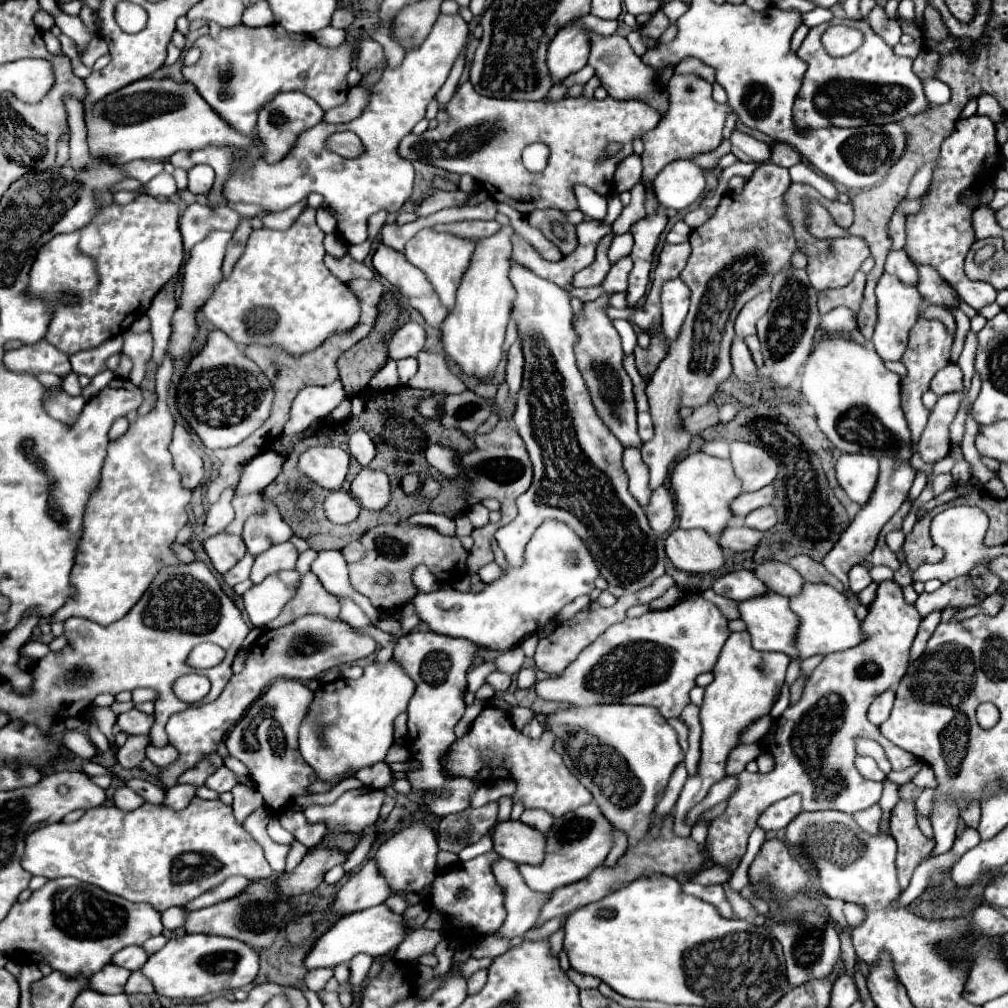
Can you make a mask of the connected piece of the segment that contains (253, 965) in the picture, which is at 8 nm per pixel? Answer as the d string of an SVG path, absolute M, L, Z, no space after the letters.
M187 934L169 940L159 952L149 956L141 972L153 982L155 994L167 998L203 998L251 984L259 970L259 954L233 938L215 938L207 934Z

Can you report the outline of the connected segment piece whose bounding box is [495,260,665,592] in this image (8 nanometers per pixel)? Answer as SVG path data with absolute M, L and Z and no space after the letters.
M511 260L509 280L517 292L511 320L519 326L517 332L525 358L523 386L515 400L513 424L533 464L533 484L517 498L517 518L499 528L495 540L505 552L507 564L519 568L525 544L545 518L561 520L583 540L609 586L621 586L629 592L641 590L665 574L665 548L663 544L657 546L657 534L651 530L639 502L627 490L629 480L621 466L623 446L599 422L577 370L573 354L577 334L571 326L573 310L569 294L515 260Z

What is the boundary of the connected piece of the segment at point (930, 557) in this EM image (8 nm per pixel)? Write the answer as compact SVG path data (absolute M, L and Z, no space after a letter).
M937 510L929 512L921 520L917 520L917 524L913 526L913 532L907 534L907 538L905 538L903 552L905 552L905 558L907 558L911 570L915 570L923 562L943 560L943 550L939 546L935 546L929 536L929 522L935 514L937 514Z

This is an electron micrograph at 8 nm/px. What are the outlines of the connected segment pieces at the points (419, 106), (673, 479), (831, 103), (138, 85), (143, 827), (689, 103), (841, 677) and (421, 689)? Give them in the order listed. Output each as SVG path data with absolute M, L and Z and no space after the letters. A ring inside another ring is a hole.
M439 14L429 38L425 38L425 42L417 50L407 52L405 60L399 68L395 68L395 70L385 68L383 78L375 84L369 106L365 108L365 112L359 118L345 124L319 122L317 126L313 126L311 130L307 130L299 136L299 140L295 142L295 146L291 148L287 158L283 158L275 164L267 164L263 160L263 156L259 156L255 162L249 162L249 158L245 154L241 154L233 164L233 172L229 174L227 182L223 184L223 194L225 194L227 202L247 202L247 204L263 206L267 212L277 212L277 210L285 210L285 208L305 200L307 194L311 194L311 192L319 192L325 196L322 208L329 210L336 219L339 236L343 236L343 240L347 244L363 244L367 240L367 220L371 214L375 214L379 210L397 212L405 204L405 200L409 200L411 190L413 190L413 166L411 166L411 162L399 158L397 146L399 146L401 138L411 134L413 126L425 118L427 104L439 92L439 88L447 80L455 60L465 50L467 36L469 36L469 26L461 16ZM341 131L355 132L361 138L361 142L365 146L363 156L359 156L355 160L347 160L347 158L341 158L341 156L325 150L325 140L331 134Z
M693 452L683 460L675 462L669 476L669 486L675 496L679 528L701 528L715 536L719 536L719 532L733 518L729 510L729 502L741 492L739 478L735 478L731 462L709 456L705 452Z
M865 18L855 20L851 26L865 34L865 42L857 52L845 58L829 56L821 44L821 36L829 24L811 28L797 50L797 56L807 64L803 86L793 106L793 124L797 130L805 132L829 126L855 128L875 122L901 122L907 114L919 114L919 110L929 104L923 96L921 80L911 70L911 58L897 56L893 48L873 32Z
M143 78L131 82L123 90L109 94L103 102L97 102L91 110L85 112L87 132L89 132L89 150L93 156L105 156L115 164L127 164L131 160L159 160L169 158L181 150L201 150L203 146L261 146L259 140L243 136L233 126L229 126L195 90L191 82L175 82L173 78Z
M193 798L191 804L179 812L169 806L149 802L133 812L121 812L115 806L89 808L73 824L57 822L31 832L25 840L25 856L21 860L21 866L33 876L45 876L49 880L73 876L85 884L99 886L109 894L123 896L129 902L149 902L159 912L171 906L183 906L185 902L221 884L229 876L245 876L247 880L269 880L273 874L261 846L243 826L235 822L231 806L225 806L219 800L203 798Z
M691 72L691 74L673 74L673 78L669 80L667 90L669 90L669 110L667 110L667 114L661 118L661 122L653 130L643 134L643 144L647 146L643 150L643 156L641 156L643 158L643 180L653 180L655 174L659 170L663 170L673 160L691 158L697 152L709 152L709 150L717 148L721 144L721 134L723 134L723 128L725 128L725 120L731 114L731 106L717 104L711 96L713 86L707 80L703 80L701 76L697 76L695 72Z
M893 580L881 582L877 598L861 622L865 638L849 650L827 654L809 676L801 700L791 704L777 720L773 720L769 732L759 740L761 750L773 756L775 768L767 774L741 772L737 776L739 786L727 800L725 812L713 818L709 824L707 844L713 862L731 866L731 870L735 870L745 854L747 838L753 832L759 814L773 802L787 796L799 794L803 810L811 812L831 808L851 814L879 802L883 788L881 782L865 780L855 770L853 740L857 736L879 742L895 770L905 770L917 762L911 752L883 738L879 728L869 722L867 708L881 692L897 684L907 672L911 660L911 644L915 640L919 622L921 616L915 604L905 602L901 586Z
M411 632L397 640L393 658L399 660L399 664L407 670L411 680L417 684L417 690L409 704L409 736L407 736L407 748L415 760L421 762L421 770L409 770L409 780L415 790L433 790L433 788L447 788L449 796L445 800L431 800L427 806L437 816L447 816L461 812L469 806L469 794L475 790L475 784L461 784L447 782L443 774L439 772L439 754L443 754L457 738L453 734L453 726L461 720L465 712L465 686L467 686L467 672L477 656L477 652L483 650L475 642L469 642L465 638L451 638L443 634L421 634Z

